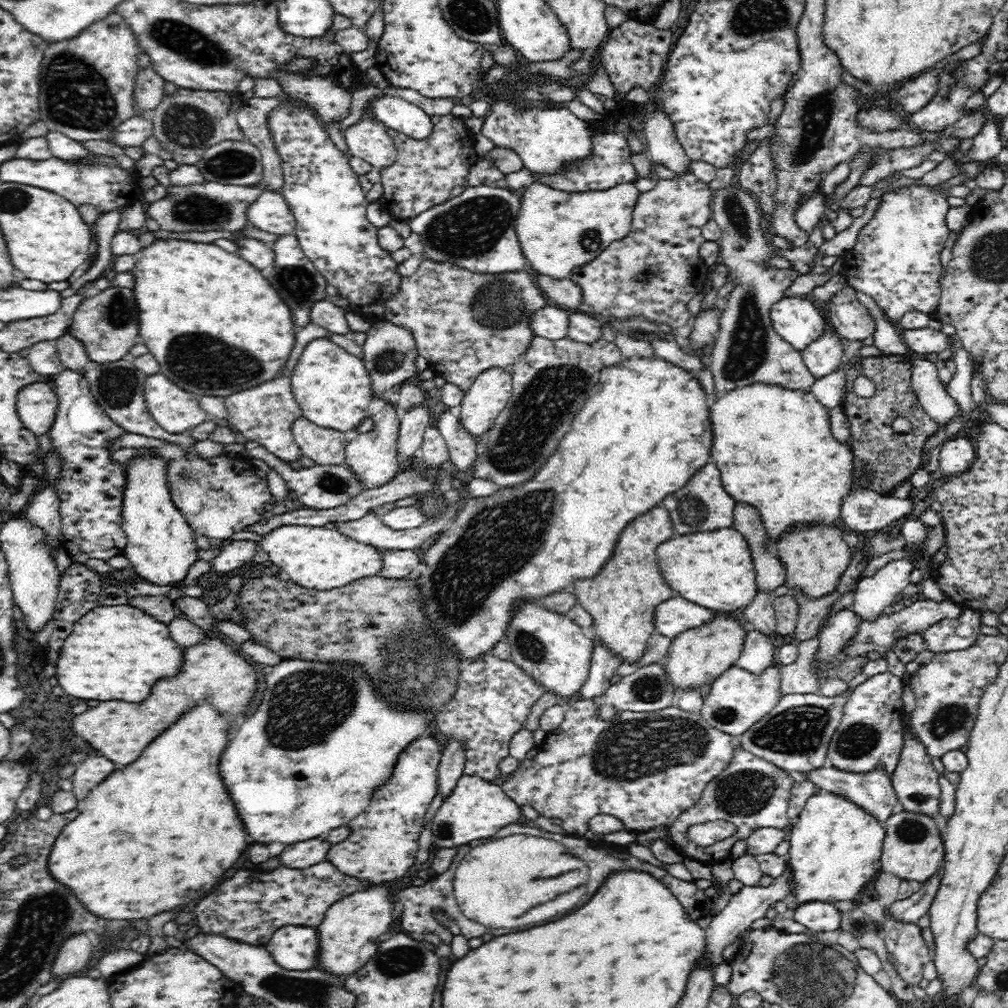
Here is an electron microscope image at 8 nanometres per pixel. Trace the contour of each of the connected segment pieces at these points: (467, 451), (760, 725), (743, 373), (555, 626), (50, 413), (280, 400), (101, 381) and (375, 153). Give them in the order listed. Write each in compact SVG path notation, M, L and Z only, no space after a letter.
M448 409L440 418L437 429L444 437L449 450L449 460L458 472L468 474L477 457L477 439L460 425L459 409Z
M870 661L861 674L847 682L848 690L838 696L814 694L785 694L779 703L744 734L739 735L741 747L752 754L783 768L786 772L801 772L805 776L828 765L829 742L843 718L845 704L855 688L871 676L888 672L888 661Z
M736 180L713 191L711 218L721 228L721 237L717 240L720 245L718 261L730 269L730 279L737 284L726 300L727 306L721 314L720 328L712 348L710 369L717 394L756 383L811 392L814 375L808 370L801 352L776 334L770 319L771 306L785 297L784 290L788 290L799 274L791 267L766 269L764 264L772 258L772 247L760 227L762 212L755 197Z
M522 603L516 610L503 638L512 646L511 662L514 662L526 675L530 675L536 684L544 687L544 692L554 693L562 702L570 703L576 700L578 692L586 682L592 666L594 640L586 637L582 627L576 625L563 614L552 612L538 603Z
M51 381L24 386L16 396L18 418L36 436L45 435L52 428L57 408L58 397Z
M289 376L270 379L258 386L229 394L224 400L228 422L240 430L248 441L261 444L283 461L294 462L302 458L303 454L291 430L292 424L303 416L303 412L292 394Z
M124 358L114 362L100 364L90 360L83 375L87 378L91 394L96 402L105 410L105 413L127 432L167 440L183 448L184 451L193 450L197 440L185 434L170 434L162 429L152 418L145 405L144 383L147 376L134 366L132 359Z
M360 120L343 130L348 154L357 156L373 167L381 168L392 164L397 158L397 147L387 128L380 122Z

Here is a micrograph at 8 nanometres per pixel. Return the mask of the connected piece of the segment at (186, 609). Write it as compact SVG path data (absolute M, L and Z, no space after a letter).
M134 457L128 462L128 471L130 471L128 484L123 496L123 511L121 514L121 524L127 537L127 546L124 550L124 556L130 561L131 567L141 580L146 580L156 586L169 586L172 588L172 594L178 594L179 607L186 617L194 621L200 628L208 633L215 631L217 620L212 613L211 608L200 598L196 589L187 589L183 581L188 574L188 569L192 567L202 556L197 546L197 535L187 524L187 520L182 513L172 503L170 491L168 491L168 479L166 479L166 461L158 457Z

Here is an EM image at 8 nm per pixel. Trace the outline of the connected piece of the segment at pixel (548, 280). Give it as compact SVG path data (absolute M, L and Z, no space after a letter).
M538 275L535 280L542 293L559 306L578 309L583 303L582 289L571 278L560 280L546 275Z

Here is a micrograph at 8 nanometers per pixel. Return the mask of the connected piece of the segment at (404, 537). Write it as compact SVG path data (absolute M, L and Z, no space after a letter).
M368 513L358 520L336 524L338 531L357 542L377 548L378 551L412 550L416 551L426 540L438 533L438 524L426 519L422 526L404 530L389 528L383 524L381 517Z

